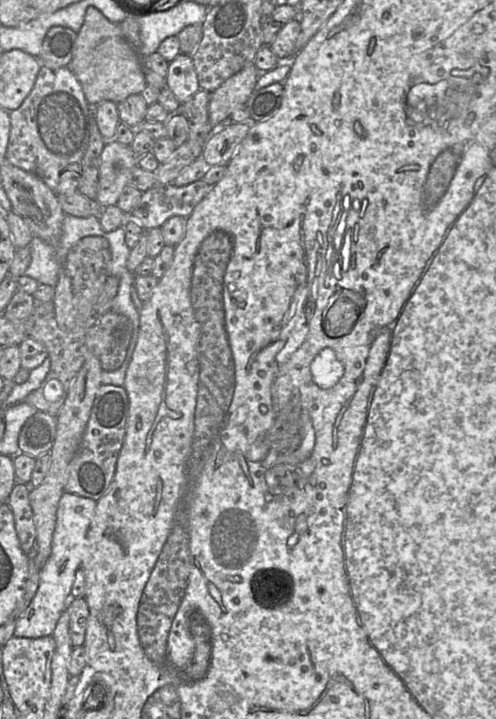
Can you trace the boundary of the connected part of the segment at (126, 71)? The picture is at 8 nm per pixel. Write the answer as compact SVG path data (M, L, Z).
M93 6L86 9L84 23L77 34L72 60L66 67L76 76L91 106L107 100L118 104L130 95L140 94L147 86L141 56L125 39L119 23L109 21Z

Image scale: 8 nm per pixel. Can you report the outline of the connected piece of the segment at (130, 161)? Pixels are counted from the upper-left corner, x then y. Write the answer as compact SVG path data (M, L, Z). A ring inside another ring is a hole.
M108 140L101 153L98 190L96 203L101 207L114 206L122 191L127 185L131 184L133 169L138 166L138 160L134 156L130 146L123 145L116 140Z

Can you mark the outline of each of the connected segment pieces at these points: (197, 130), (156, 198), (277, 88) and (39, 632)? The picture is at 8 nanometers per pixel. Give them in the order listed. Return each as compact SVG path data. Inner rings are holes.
M199 89L187 101L180 103L176 113L184 116L189 123L189 138L187 141L197 141L205 144L213 130L208 117L210 92Z
M203 179L181 187L177 187L172 183L155 185L142 193L139 203L133 208L130 214L126 215L136 220L145 230L161 228L171 217L180 216L187 219L198 203L209 192L210 188Z
M283 82L255 89L244 104L249 111L250 121L257 123L271 118L281 106L284 91Z
M64 492L61 496L56 513L50 557L39 571L39 585L33 599L17 616L14 636L40 638L53 634L62 612L71 599L75 573L82 568L87 533L95 515L96 505L95 500L74 493Z

